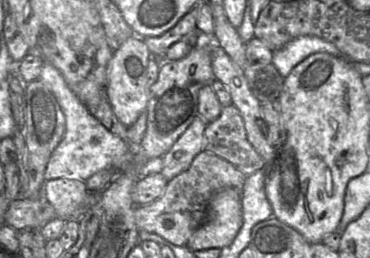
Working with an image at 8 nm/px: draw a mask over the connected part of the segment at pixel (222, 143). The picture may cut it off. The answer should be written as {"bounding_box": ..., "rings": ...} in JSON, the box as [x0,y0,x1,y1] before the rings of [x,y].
{"bounding_box":[203,104,265,176],"rings":[[[233,104],[222,107],[219,117],[206,125],[203,149],[230,162],[245,176],[265,168],[265,161],[248,141],[244,120]]]}

